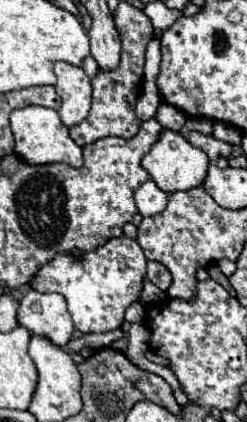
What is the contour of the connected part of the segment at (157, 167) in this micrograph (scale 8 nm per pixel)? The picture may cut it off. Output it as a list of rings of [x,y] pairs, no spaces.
[[[162,130],[160,140],[142,158],[142,168],[150,174],[154,184],[158,184],[158,188],[162,188],[162,192],[172,194],[172,192],[178,192],[178,190],[196,188],[204,182],[204,176],[206,176],[206,170],[208,170],[208,156],[200,148],[190,146],[182,134]]]

